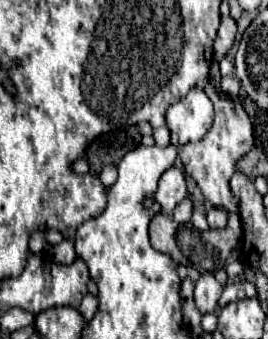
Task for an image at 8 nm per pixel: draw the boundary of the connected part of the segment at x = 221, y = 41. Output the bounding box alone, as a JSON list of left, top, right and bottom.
[214,16,236,62]

